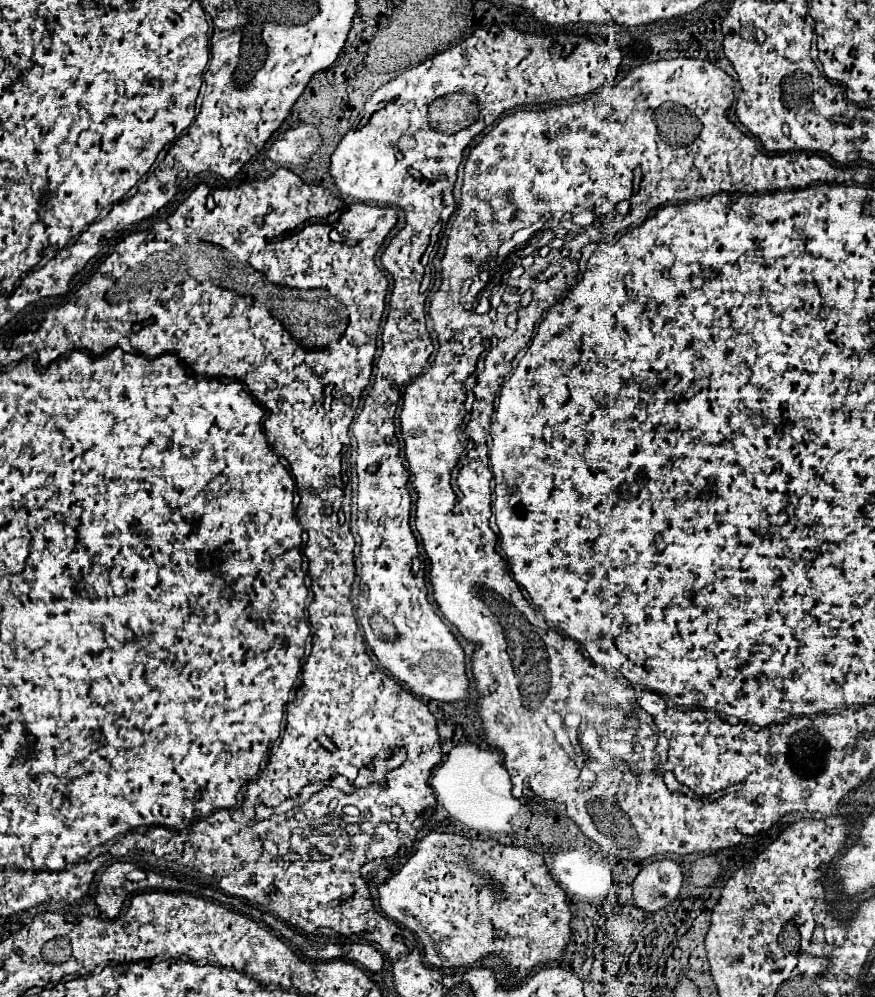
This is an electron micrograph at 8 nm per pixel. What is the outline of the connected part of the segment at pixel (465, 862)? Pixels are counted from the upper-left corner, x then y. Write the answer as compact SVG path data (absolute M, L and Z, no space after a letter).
M432 832L428 834L420 844L418 844L418 852L402 866L402 870L398 874L394 874L388 882L384 882L380 886L380 906L382 910L386 912L388 918L404 924L406 928L410 928L412 932L416 932L416 936L420 938L420 942L424 944L424 950L426 950L426 960L436 966L436 968L470 968L474 966L480 958L484 958L486 954L494 954L494 956L500 956L508 962L508 966L512 968L512 974L520 980L524 978L534 966L542 966L546 962L552 962L552 960L560 960L562 954L564 954L564 948L566 948L566 942L570 938L570 908L566 904L566 894L564 890L552 880L552 876L548 874L548 868L542 860L540 854L528 850L528 848L518 848L518 846L502 846L498 844L496 840L470 840L470 838L464 838L464 836L458 836L458 834L438 834L438 832Z

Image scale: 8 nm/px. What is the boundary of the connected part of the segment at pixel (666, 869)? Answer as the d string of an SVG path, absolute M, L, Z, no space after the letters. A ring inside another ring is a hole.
M656 860L644 866L632 882L634 906L644 912L658 912L678 899L682 883L683 873L676 862Z

